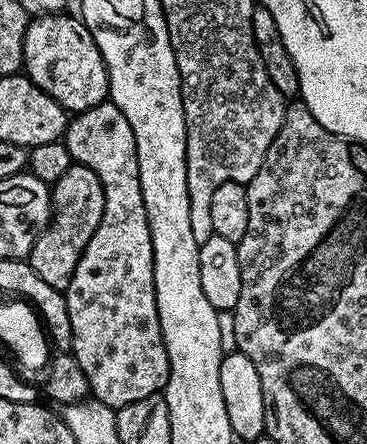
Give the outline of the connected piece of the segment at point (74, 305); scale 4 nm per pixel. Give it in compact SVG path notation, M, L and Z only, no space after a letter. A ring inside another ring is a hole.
M107 102L71 115L66 125L64 143L73 163L88 166L88 170L100 178L106 195L100 226L96 226L92 242L84 246L84 254L80 254L72 282L68 282L64 293L68 322L72 322L70 348L76 362L80 362L80 370L84 370L84 378L88 378L90 396L117 410L149 396L158 396L170 377L170 363L156 310L154 255L148 214L144 210L144 194L140 190L136 138L132 134L132 126L128 126L128 118L120 114L113 102Z

